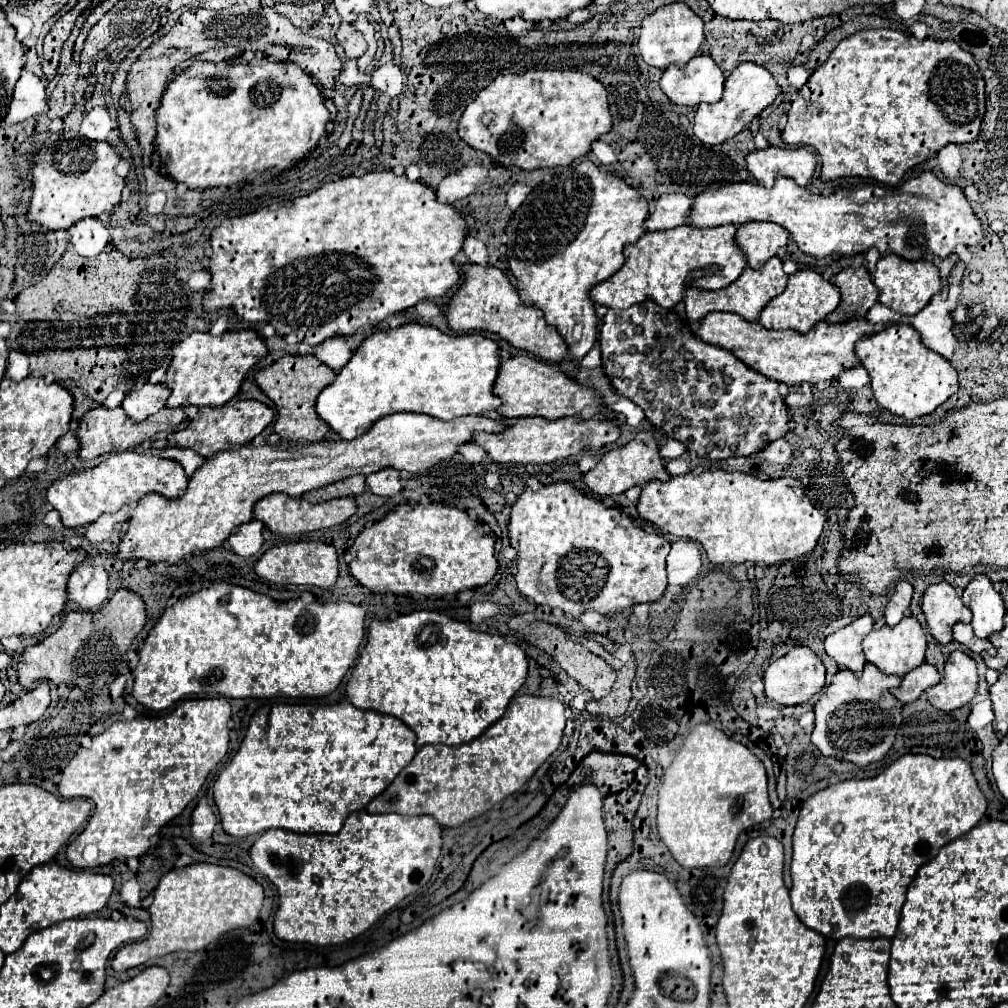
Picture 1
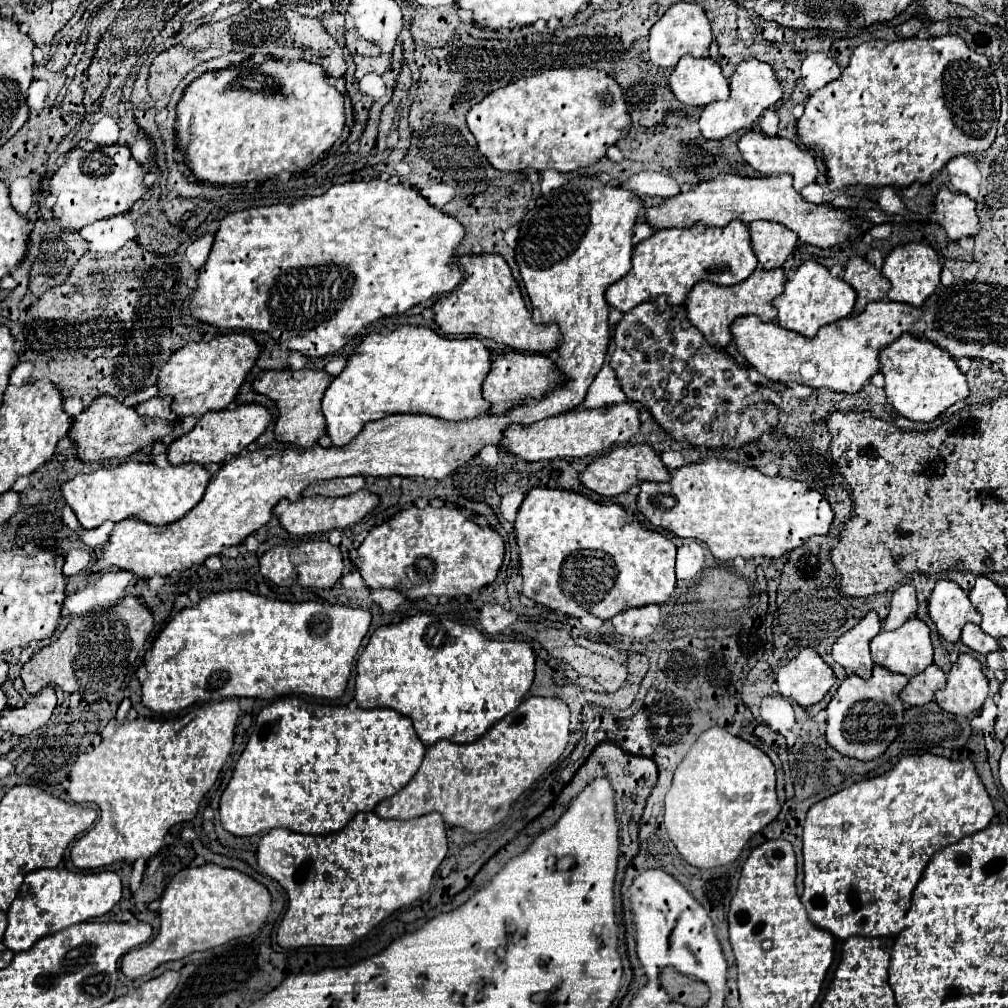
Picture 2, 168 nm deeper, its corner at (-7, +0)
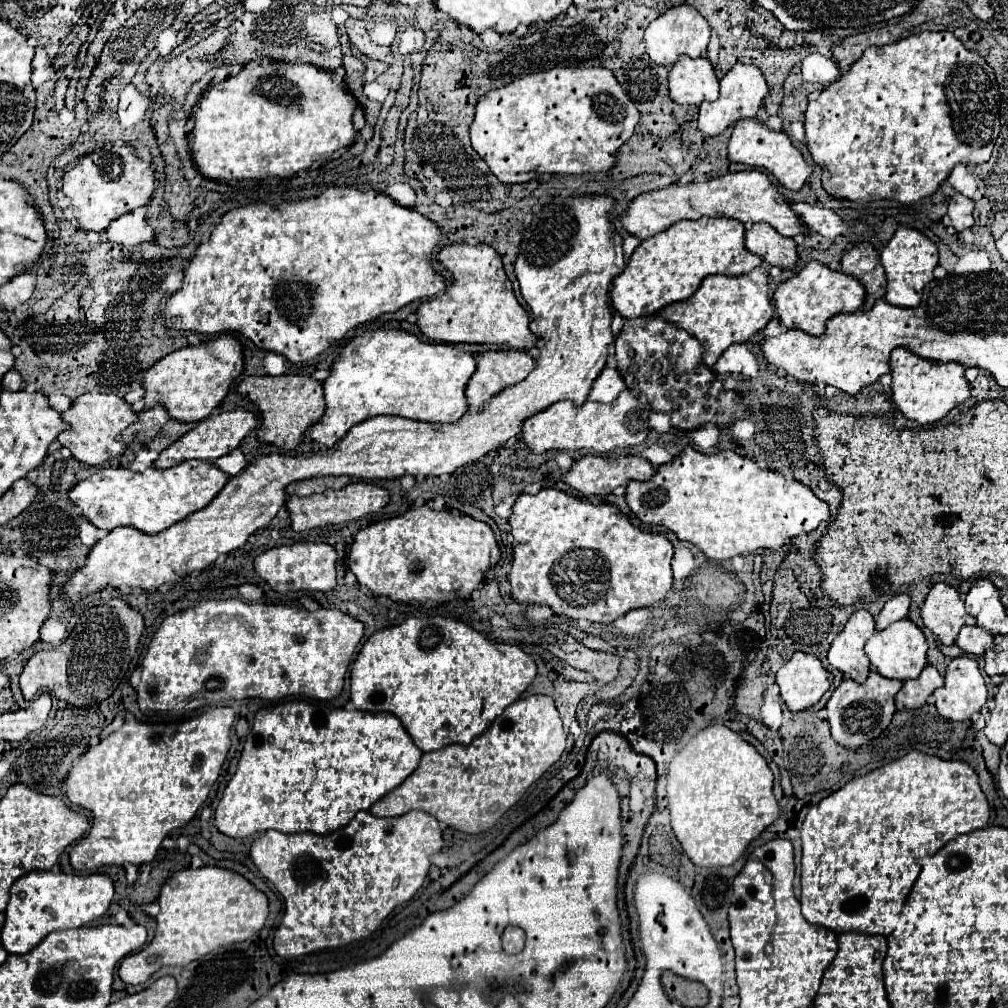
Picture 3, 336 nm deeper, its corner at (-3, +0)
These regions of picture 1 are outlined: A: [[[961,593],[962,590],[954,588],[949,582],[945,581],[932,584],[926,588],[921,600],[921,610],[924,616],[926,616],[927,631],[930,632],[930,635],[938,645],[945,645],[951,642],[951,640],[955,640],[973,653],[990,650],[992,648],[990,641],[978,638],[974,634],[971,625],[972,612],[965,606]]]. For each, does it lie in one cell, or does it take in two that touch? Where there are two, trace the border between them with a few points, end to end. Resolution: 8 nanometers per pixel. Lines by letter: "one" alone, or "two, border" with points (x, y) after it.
A: two, border (970, 623), (959, 621), (952, 628), (953, 639)

